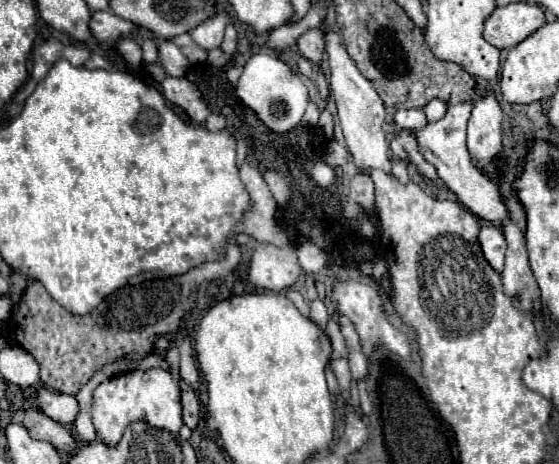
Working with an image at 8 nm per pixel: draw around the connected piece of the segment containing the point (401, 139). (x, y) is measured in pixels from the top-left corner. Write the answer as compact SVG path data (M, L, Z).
M409 129L397 131L397 133L391 137L389 147L391 147L391 153L393 153L395 159L411 163L411 165L417 169L417 173L425 175L427 179L435 181L437 185L445 185L443 179L439 179L435 167L431 167L431 163L427 163L427 159L423 159L423 155L421 155L421 151L419 151L419 145L417 145L417 139L415 139L415 133L413 133L413 131L409 131Z

